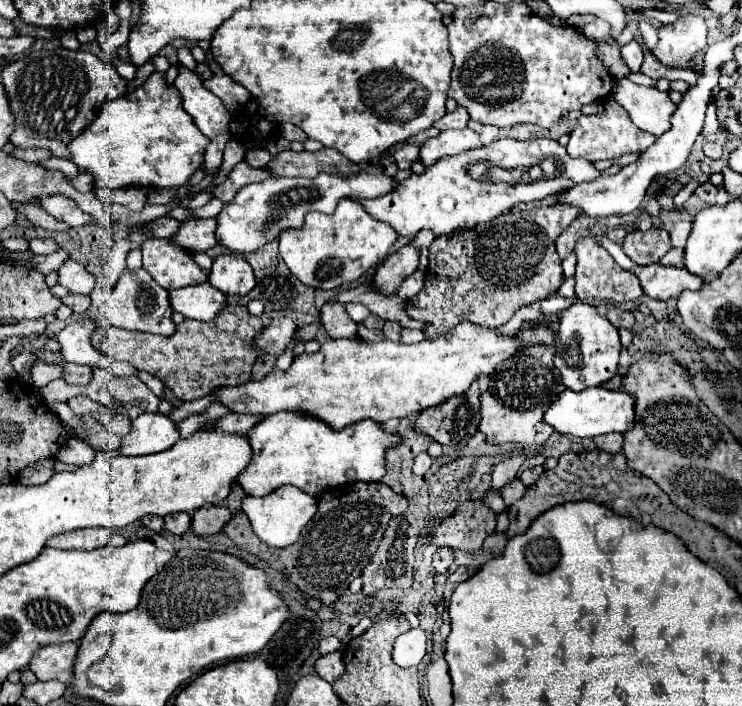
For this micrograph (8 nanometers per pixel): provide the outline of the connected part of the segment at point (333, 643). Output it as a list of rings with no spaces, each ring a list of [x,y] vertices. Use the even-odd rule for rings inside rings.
[[[330,636],[320,640],[318,651],[320,653],[328,653],[329,651],[344,650],[345,644],[335,636]]]

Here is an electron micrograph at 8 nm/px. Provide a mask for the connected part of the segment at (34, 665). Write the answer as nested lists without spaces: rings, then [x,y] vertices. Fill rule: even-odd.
[[[62,642],[36,650],[30,660],[30,670],[38,676],[38,680],[54,680],[72,672],[74,660],[78,654],[78,644]]]

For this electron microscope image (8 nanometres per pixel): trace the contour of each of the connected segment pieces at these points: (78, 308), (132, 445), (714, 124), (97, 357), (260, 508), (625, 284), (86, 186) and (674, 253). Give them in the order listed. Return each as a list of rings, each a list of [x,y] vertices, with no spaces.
[[[68,294],[62,298],[62,302],[72,308],[76,314],[84,314],[90,308],[90,296],[82,296],[82,294]]]
[[[144,412],[132,422],[128,438],[120,444],[120,454],[142,456],[164,452],[180,440],[176,422],[160,412]]]
[[[710,102],[705,113],[702,134],[703,136],[711,135],[715,133],[719,128],[720,124],[716,116],[716,106],[714,105],[714,103]]]
[[[92,320],[84,322],[70,322],[58,336],[56,340],[60,342],[60,354],[64,362],[74,362],[74,364],[88,364],[88,366],[100,366],[108,368],[114,366],[112,360],[102,356],[94,346],[90,344],[90,334],[94,330]]]
[[[280,486],[280,488],[272,490],[268,496],[262,496],[262,498],[246,496],[242,500],[242,510],[246,512],[256,536],[264,544],[284,548],[284,546],[290,546],[298,540],[304,526],[316,514],[316,498],[304,494],[300,488],[294,488],[294,486]]]
[[[592,236],[578,240],[576,244],[576,254],[578,254],[578,264],[576,264],[576,298],[596,298],[596,300],[612,300],[612,302],[626,302],[626,300],[636,300],[642,296],[642,284],[638,276],[632,270],[624,270],[618,266],[612,256],[596,244]]]
[[[80,170],[74,178],[68,178],[68,182],[70,182],[76,190],[80,190],[80,192],[90,192],[90,190],[94,188],[94,176],[88,174],[88,172],[84,172],[84,170]]]
[[[680,248],[680,250],[670,250],[670,252],[660,260],[660,264],[668,264],[668,266],[682,266],[682,262],[684,262],[684,248]]]

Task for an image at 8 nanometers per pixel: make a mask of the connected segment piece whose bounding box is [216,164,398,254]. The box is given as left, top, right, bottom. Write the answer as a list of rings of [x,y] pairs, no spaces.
[[[378,164],[366,166],[358,174],[352,176],[338,176],[338,174],[318,174],[312,180],[294,180],[294,178],[278,178],[278,180],[264,180],[258,184],[246,184],[238,190],[234,200],[226,204],[218,216],[218,244],[226,246],[236,254],[248,254],[258,250],[266,242],[278,238],[280,230],[288,226],[302,226],[304,214],[310,210],[318,210],[324,214],[332,214],[336,210],[338,200],[366,200],[378,198],[396,190],[398,182],[394,176],[388,176],[380,170]]]

